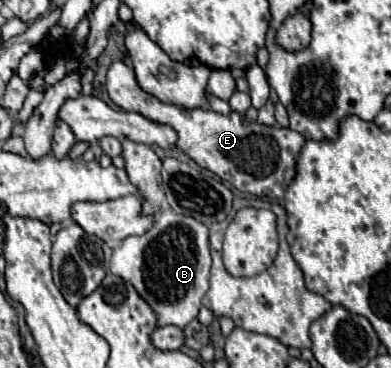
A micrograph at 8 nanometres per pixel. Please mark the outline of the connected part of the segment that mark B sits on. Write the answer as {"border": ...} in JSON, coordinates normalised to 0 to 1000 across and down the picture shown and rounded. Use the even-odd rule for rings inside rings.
{"border":[[[414,563],[399,611],[384,628],[363,644],[322,644],[302,671],[292,671],[281,736],[343,774],[353,802],[399,851],[409,889],[450,883],[471,894],[491,867],[501,867],[517,829],[512,818],[532,791],[537,715],[532,622],[491,590]]]}

